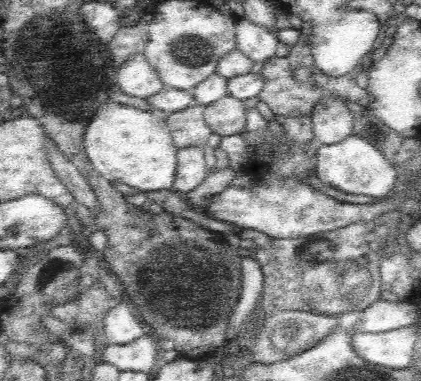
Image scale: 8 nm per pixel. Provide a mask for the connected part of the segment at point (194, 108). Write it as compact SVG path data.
M194 100L184 110L169 114L166 125L177 148L186 146L208 146L212 130L204 119L205 106Z

